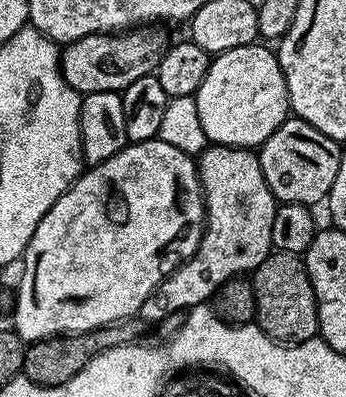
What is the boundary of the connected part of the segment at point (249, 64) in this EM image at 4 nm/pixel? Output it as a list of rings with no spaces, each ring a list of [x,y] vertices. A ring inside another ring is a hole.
[[[251,44],[225,50],[211,61],[208,72],[204,76],[204,84],[200,84],[196,100],[196,112],[200,112],[200,125],[206,133],[207,143],[216,146],[240,146],[258,148],[291,117],[288,84],[284,80],[284,72],[278,63],[278,55],[266,44]]]

